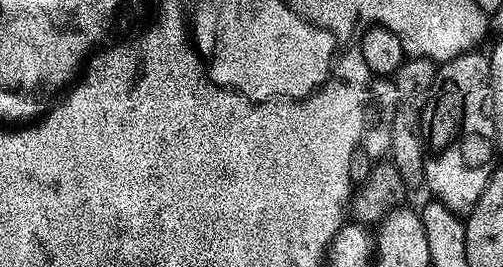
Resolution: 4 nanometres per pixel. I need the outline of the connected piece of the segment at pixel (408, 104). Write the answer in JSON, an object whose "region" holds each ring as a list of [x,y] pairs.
{"region":[[[423,57],[405,58],[401,67],[396,70],[394,82],[398,89],[398,109],[394,109],[394,125],[392,126],[391,163],[402,173],[402,181],[406,181],[409,189],[416,189],[424,183],[424,139],[420,129],[420,120],[424,118],[424,107],[432,92],[436,80],[437,64]]]}

